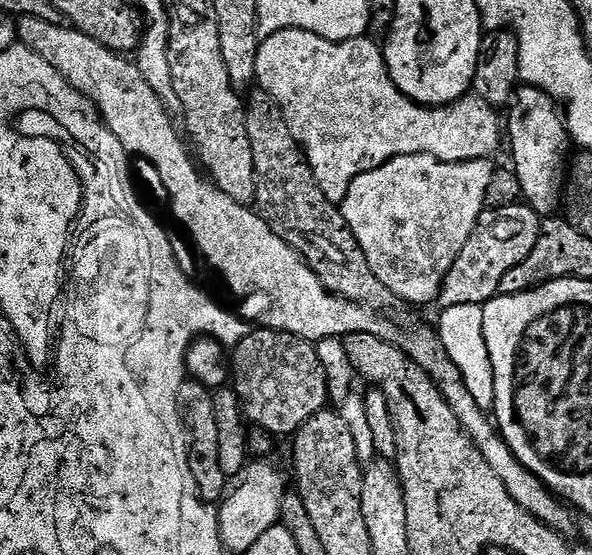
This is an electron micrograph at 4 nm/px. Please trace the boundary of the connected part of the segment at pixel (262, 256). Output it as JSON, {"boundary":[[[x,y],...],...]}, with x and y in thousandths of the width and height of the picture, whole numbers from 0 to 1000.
{"boundary":[[[56,29],[32,31],[27,61],[39,85],[78,105],[78,112],[84,112],[84,119],[91,119],[91,126],[98,126],[105,141],[125,155],[125,162],[137,166],[166,196],[176,223],[189,236],[193,249],[206,256],[211,274],[225,283],[238,281],[247,294],[257,295],[272,335],[291,359],[291,382],[299,400],[324,423],[333,450],[378,503],[380,515],[399,533],[453,533],[459,550],[444,577],[451,589],[529,616],[613,602],[677,627],[701,656],[720,667],[720,674],[740,695],[760,739],[767,739],[774,760],[780,760],[791,787],[807,804],[814,825],[828,832],[834,854],[841,854],[855,883],[861,883],[861,897],[868,897],[882,919],[902,926],[902,933],[948,959],[953,968],[965,968],[965,959],[968,964],[968,924],[858,809],[856,796],[841,782],[826,744],[816,742],[801,724],[794,703],[787,703],[780,674],[774,674],[774,659],[760,652],[760,638],[753,638],[735,589],[703,591],[698,598],[688,598],[660,584],[649,571],[654,568],[554,526],[519,470],[476,429],[470,429],[432,378],[417,368],[395,364],[395,357],[375,350],[375,342],[368,342],[356,324],[341,321],[340,305],[321,279],[313,247],[297,240],[277,196],[282,195],[279,182],[257,160],[253,148],[240,141],[221,106],[188,94],[144,58],[106,41],[86,43]]]}

